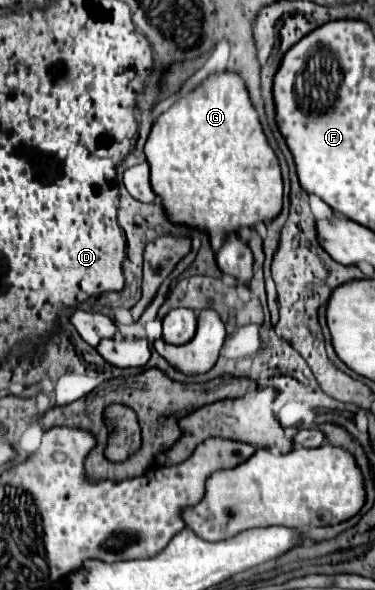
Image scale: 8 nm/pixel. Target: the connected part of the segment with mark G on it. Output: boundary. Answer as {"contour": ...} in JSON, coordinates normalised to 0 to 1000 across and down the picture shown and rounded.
{"contour":[[[624,122],[549,132],[432,190],[405,214],[384,258],[400,278],[405,322],[427,332],[432,353],[459,380],[491,380],[549,397],[581,393],[603,403],[635,397],[651,383],[683,386],[688,376],[731,373],[752,359],[752,298],[741,268],[699,224],[645,132]]]}

